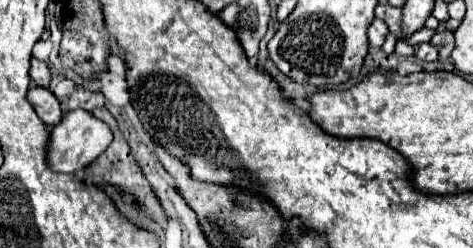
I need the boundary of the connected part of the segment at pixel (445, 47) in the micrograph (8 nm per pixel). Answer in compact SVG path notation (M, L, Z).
M438 31L430 39L430 43L438 49L438 53L440 53L442 59L448 59L450 53L452 53L452 49L454 49L454 33L450 33L450 31Z

